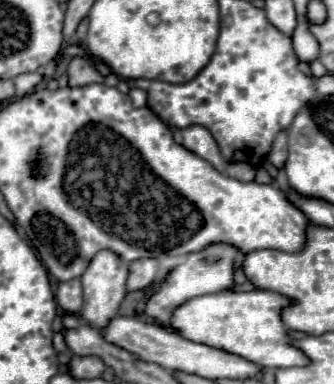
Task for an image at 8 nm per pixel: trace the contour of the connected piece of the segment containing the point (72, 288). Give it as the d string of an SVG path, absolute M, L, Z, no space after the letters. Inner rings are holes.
M68 280L60 282L58 292L56 292L56 302L58 306L68 312L68 314L78 314L82 308L82 284L80 280Z

